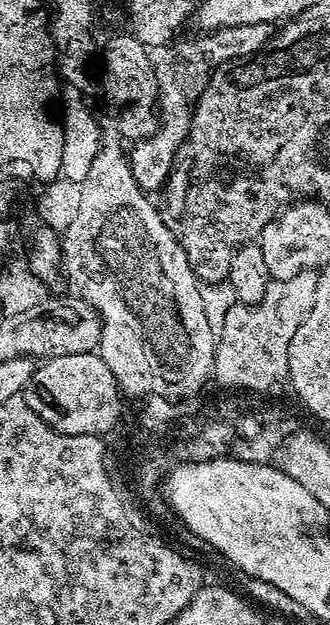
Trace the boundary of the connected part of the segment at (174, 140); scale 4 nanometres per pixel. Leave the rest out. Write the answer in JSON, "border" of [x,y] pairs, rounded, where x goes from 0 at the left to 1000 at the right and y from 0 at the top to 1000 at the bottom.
{"border":[[[821,37],[664,43],[655,50],[597,54],[585,69],[524,67],[482,77],[467,88],[473,136],[479,139],[479,202],[448,222],[427,222],[397,237],[388,262],[406,283],[442,309],[482,307],[509,290],[509,278],[533,256],[545,234],[570,221],[582,198],[582,173],[606,160],[606,150],[630,139],[630,126],[694,98],[739,98],[815,74],[830,56]]]}

